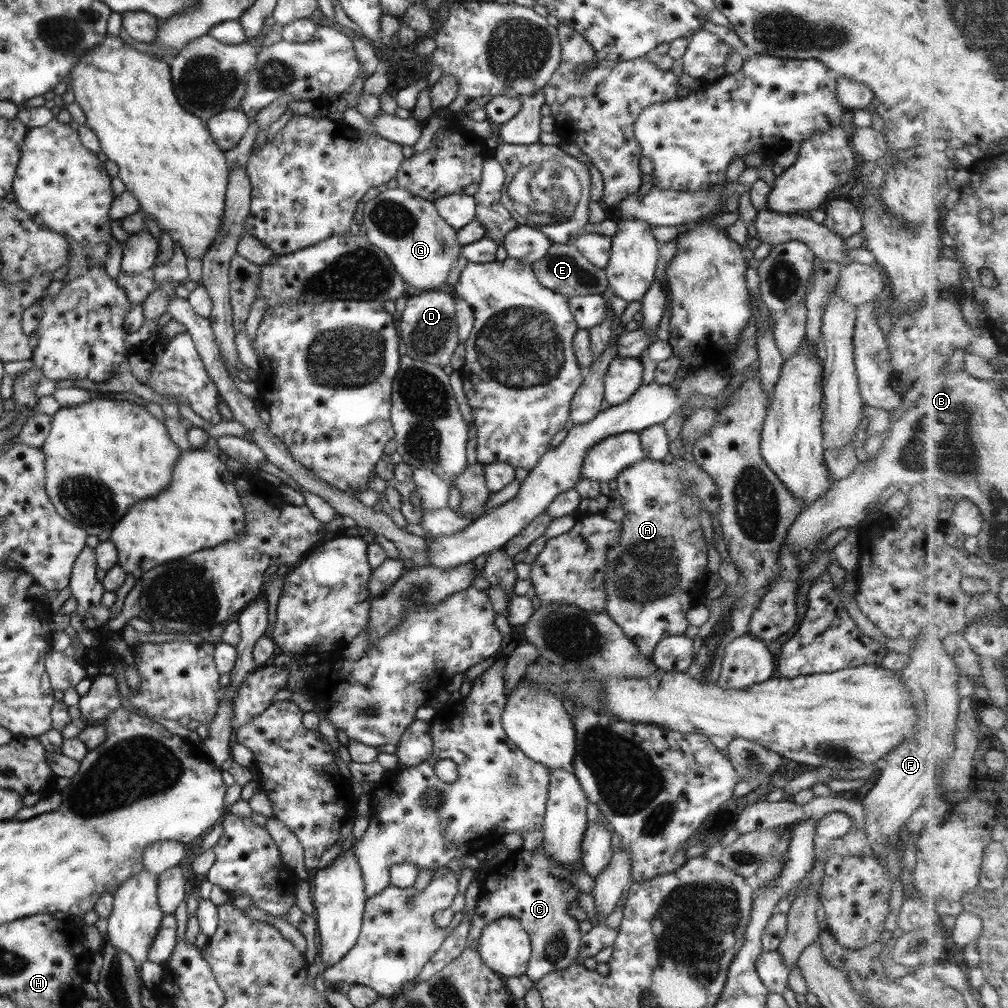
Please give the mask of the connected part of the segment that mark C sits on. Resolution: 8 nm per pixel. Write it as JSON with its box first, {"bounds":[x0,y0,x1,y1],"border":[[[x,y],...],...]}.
{"bounds":[466,844,580,982],"border":[[[541,844],[533,851],[519,849],[501,856],[491,872],[480,882],[476,908],[469,921],[466,947],[476,949],[481,931],[489,923],[503,917],[515,919],[529,936],[530,960],[524,975],[535,982],[548,972],[555,972],[575,963],[579,954],[580,933],[567,907],[575,901],[579,892],[572,884],[549,873],[554,860],[544,855]]]}

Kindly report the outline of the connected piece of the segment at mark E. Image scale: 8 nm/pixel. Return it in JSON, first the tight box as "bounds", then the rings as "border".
{"bounds":[530,243,608,296],"border":[[[552,243],[539,260],[530,263],[530,267],[534,279],[543,288],[563,296],[600,295],[608,288],[604,268],[593,266],[571,243]]]}

